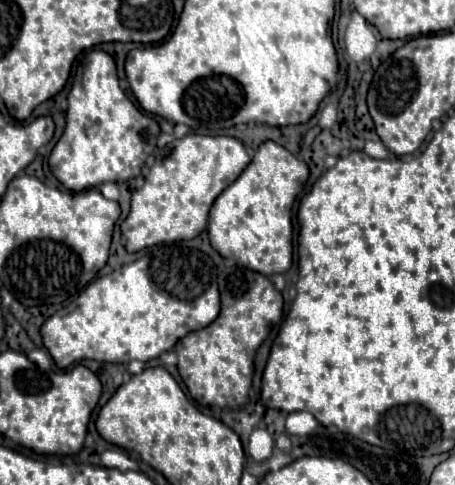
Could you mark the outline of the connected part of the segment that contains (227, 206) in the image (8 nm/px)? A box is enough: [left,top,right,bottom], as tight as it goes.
[208,140,308,276]

